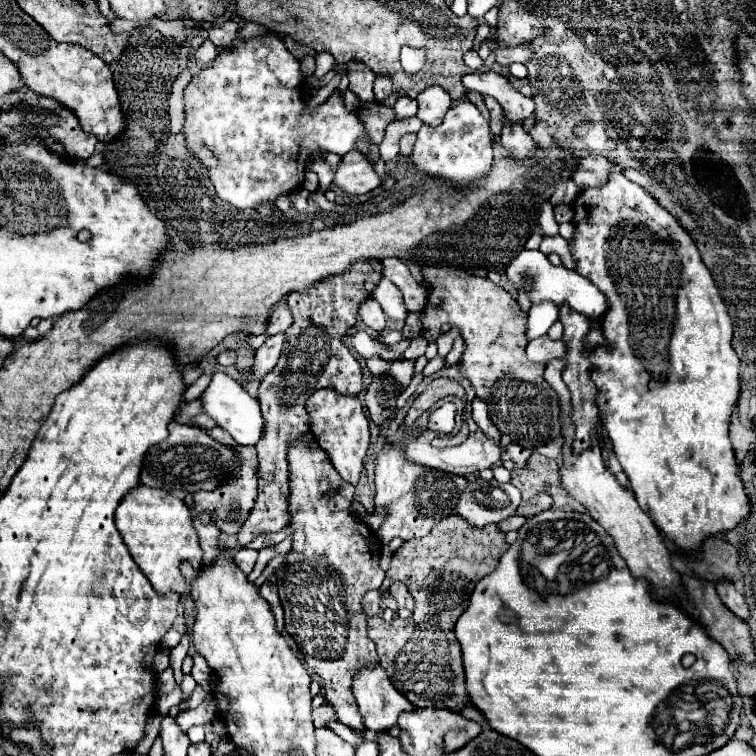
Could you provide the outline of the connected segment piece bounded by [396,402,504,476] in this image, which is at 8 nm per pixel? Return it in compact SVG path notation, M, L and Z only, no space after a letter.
M468 402L467 410L470 414L466 414L467 425L470 426L470 438L466 442L462 442L460 446L452 446L452 448L432 448L428 442L410 442L406 438L398 440L396 444L402 444L404 446L404 454L410 462L416 462L416 464L424 464L424 466L430 466L430 468L436 468L436 470L444 470L444 472L450 472L450 474L460 474L460 476L466 476L466 474L476 474L480 470L486 470L486 468L494 468L496 464L502 462L502 454L504 454L504 448L490 440L478 426L476 422L472 420L471 416L471 402Z

